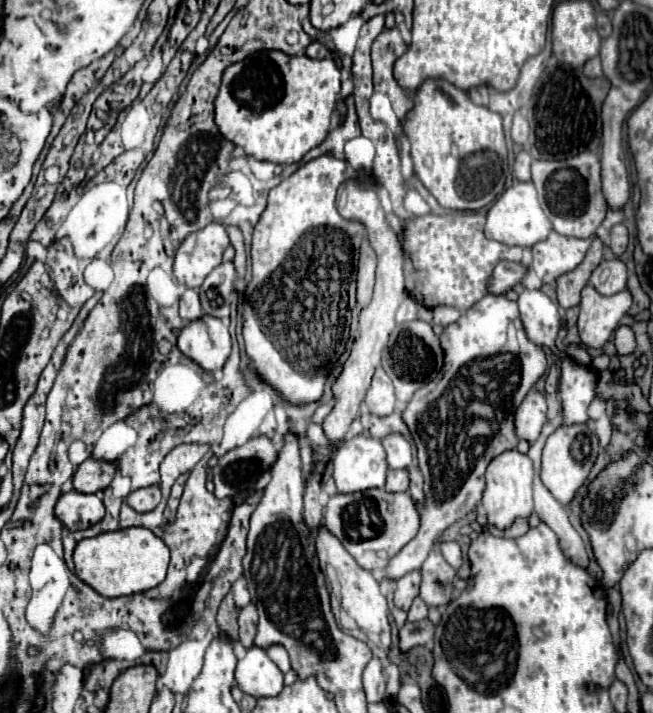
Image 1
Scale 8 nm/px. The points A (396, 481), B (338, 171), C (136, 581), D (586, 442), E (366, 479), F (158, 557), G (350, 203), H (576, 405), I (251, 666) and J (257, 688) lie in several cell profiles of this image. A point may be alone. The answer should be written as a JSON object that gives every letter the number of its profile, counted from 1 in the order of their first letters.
{"A":1,"B":2,"C":3,"D":4,"E":5,"F":3,"G":6,"H":7,"I":8,"J":8}

